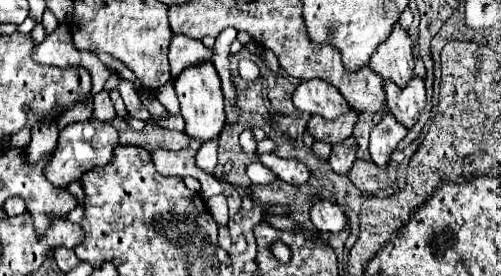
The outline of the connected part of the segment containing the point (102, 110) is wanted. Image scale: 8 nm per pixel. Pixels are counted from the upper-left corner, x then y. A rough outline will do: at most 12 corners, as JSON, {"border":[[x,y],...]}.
{"border":[[109,91],[93,98],[93,117],[99,121],[113,121],[115,107]]}

